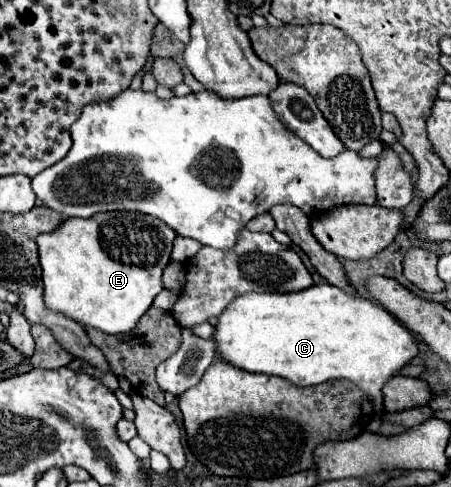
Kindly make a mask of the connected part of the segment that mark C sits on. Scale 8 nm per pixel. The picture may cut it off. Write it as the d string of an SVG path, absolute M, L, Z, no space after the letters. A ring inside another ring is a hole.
M327 282L313 284L311 288L293 294L241 296L231 304L231 308L227 308L227 312L223 312L223 316L219 316L215 328L217 332L213 340L217 342L217 354L229 364L247 372L277 374L291 380L295 386L315 386L327 380L349 380L367 394L377 414L383 410L381 388L419 356L419 346L413 332L407 330L391 312L365 296L347 294Z

